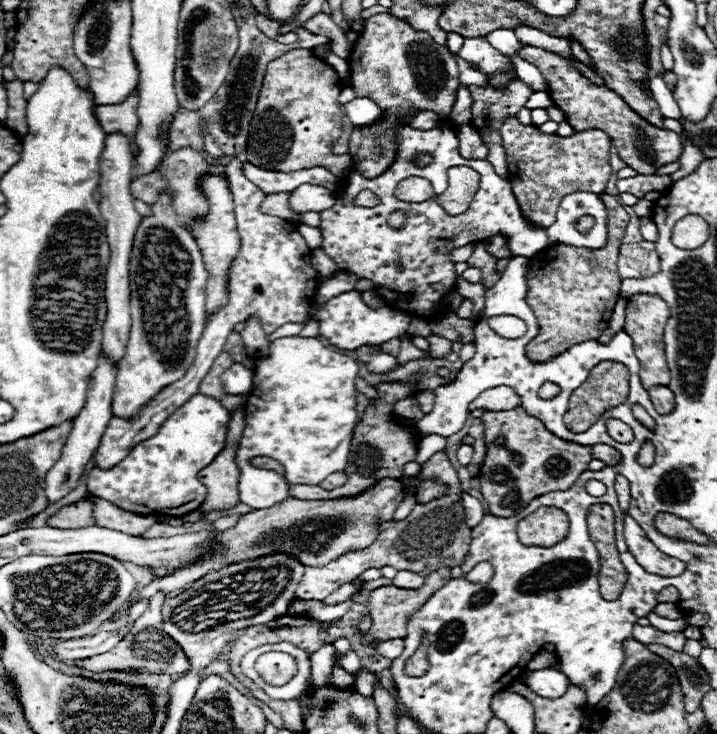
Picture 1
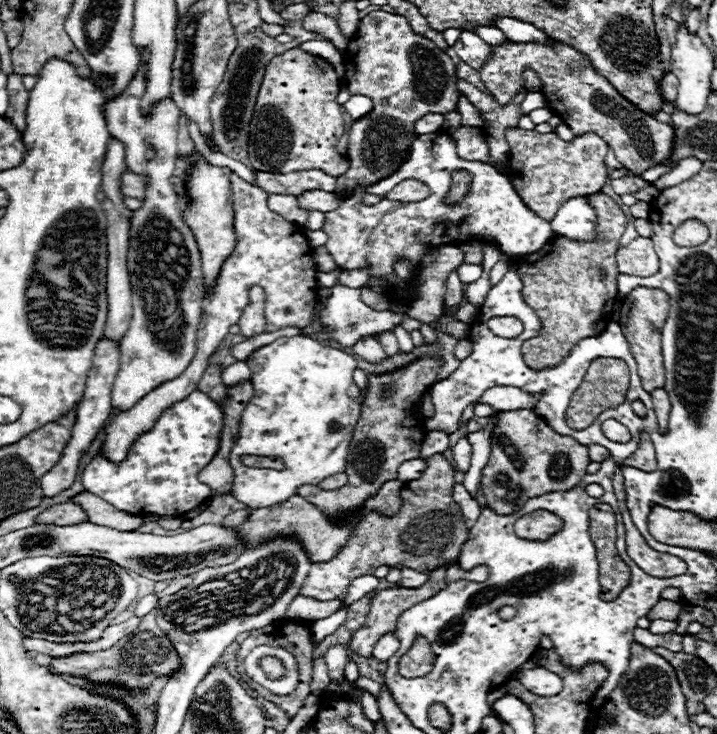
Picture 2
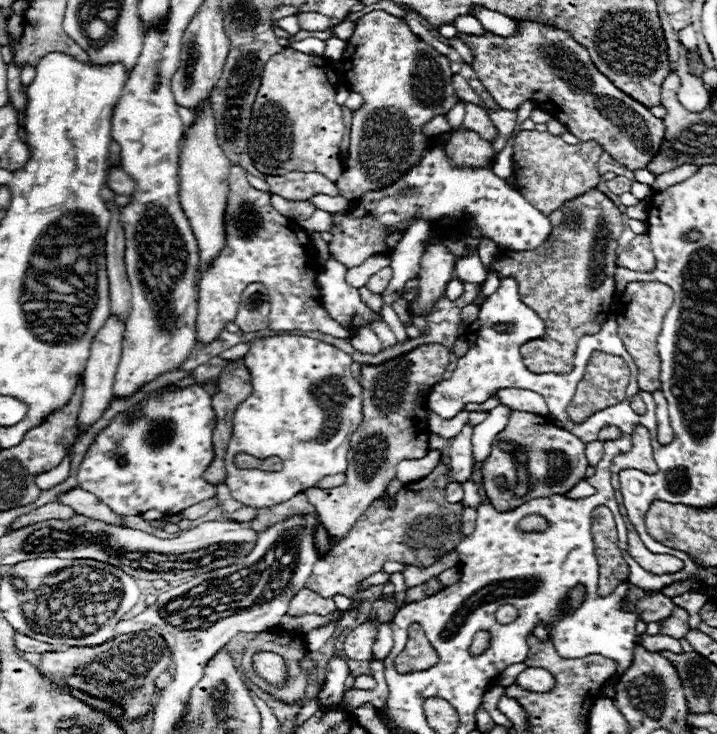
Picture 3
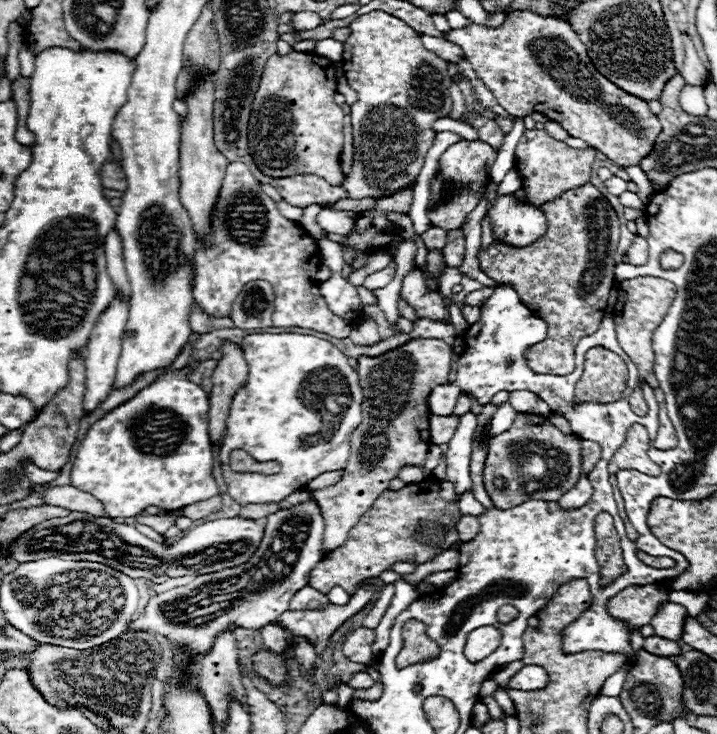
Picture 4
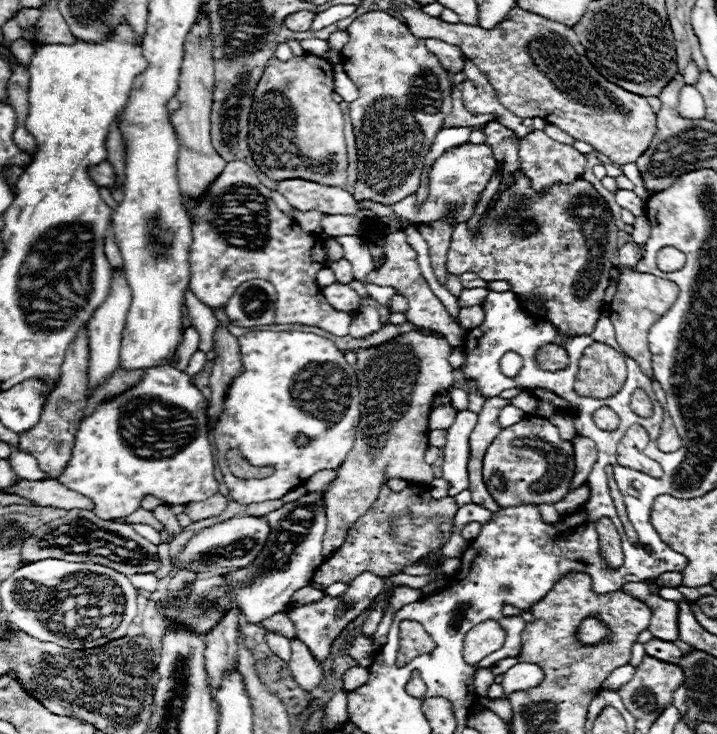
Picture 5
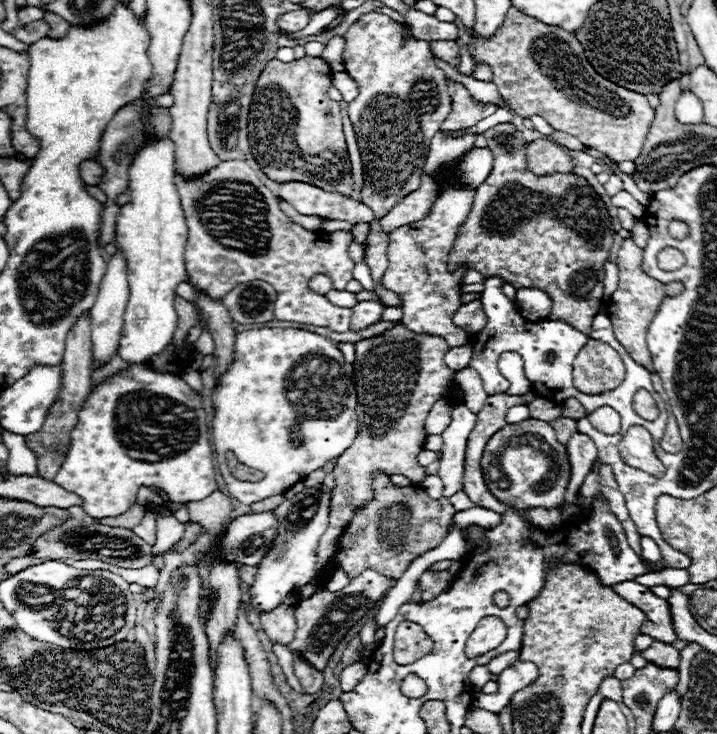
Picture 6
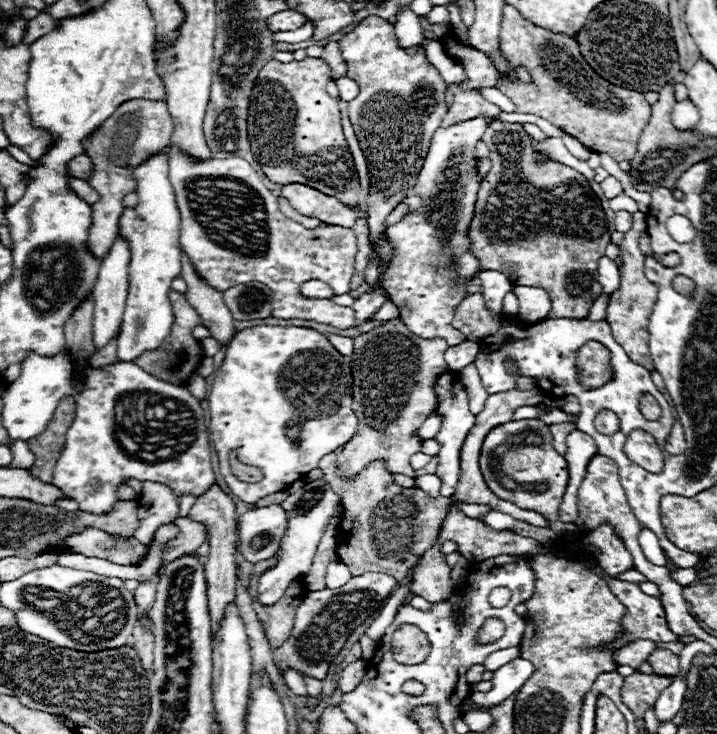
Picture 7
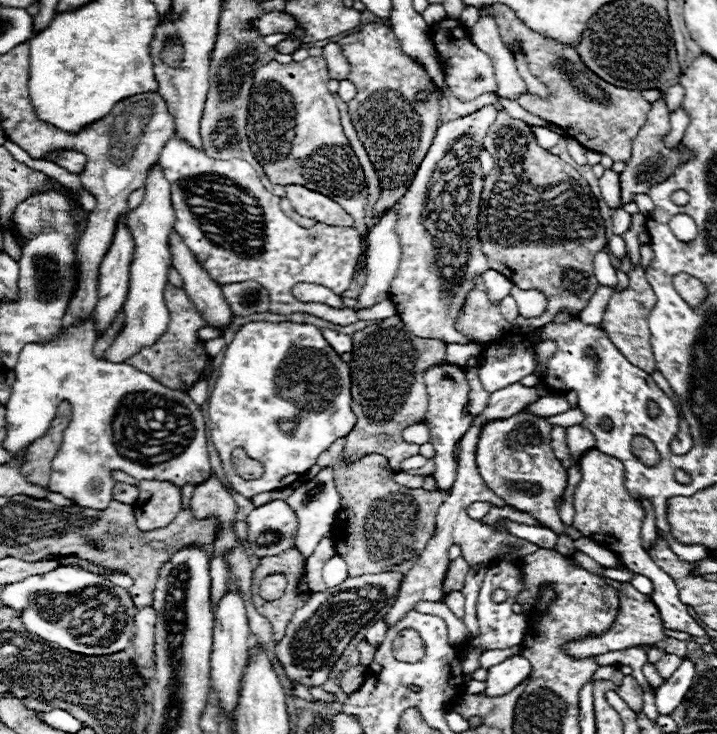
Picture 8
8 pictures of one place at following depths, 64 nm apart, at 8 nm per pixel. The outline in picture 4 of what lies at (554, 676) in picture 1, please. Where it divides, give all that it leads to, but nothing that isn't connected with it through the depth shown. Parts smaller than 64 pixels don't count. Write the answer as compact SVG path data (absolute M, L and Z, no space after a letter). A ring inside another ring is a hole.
M524 666L516 676L510 678L508 688L516 690L542 690L548 684L548 672L540 666Z

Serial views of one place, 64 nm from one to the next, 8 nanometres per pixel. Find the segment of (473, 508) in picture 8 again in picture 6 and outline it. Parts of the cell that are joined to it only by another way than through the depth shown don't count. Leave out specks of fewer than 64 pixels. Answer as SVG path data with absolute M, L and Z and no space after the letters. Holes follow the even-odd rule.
M463 491L454 494L448 498L448 500L450 500L450 504L454 506L454 510L456 510L456 512L476 506Z

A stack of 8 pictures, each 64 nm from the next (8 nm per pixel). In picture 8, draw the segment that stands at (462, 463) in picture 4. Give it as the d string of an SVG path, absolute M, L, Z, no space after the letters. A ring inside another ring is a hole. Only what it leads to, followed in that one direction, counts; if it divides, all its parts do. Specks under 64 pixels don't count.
M442 364L434 366L426 372L426 390L428 390L428 412L426 412L426 422L430 422L430 442L436 448L434 460L436 460L436 472L434 478L438 480L440 490L450 490L454 480L456 480L456 460L454 460L454 448L460 442L460 438L466 434L466 430L472 426L472 418L468 412L464 412L464 406L468 404L468 384L466 384L466 374L464 368L452 366L452 364Z

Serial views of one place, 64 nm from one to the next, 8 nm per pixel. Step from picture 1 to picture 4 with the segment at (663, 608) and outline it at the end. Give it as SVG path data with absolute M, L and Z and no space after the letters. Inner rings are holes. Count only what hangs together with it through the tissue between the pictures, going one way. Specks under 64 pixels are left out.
M630 586L608 602L608 612L618 620L626 620L634 630L650 624L662 602L668 602L668 590L664 586Z

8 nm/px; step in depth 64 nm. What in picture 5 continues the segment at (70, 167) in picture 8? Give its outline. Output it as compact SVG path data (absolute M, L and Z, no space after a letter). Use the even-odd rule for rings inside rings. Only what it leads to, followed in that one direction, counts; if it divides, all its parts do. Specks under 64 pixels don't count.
M102 162L102 164L94 166L94 168L90 170L90 176L92 176L94 182L100 184L102 188L110 188L110 186L114 186L114 182L116 182L114 168L112 168L108 162Z

